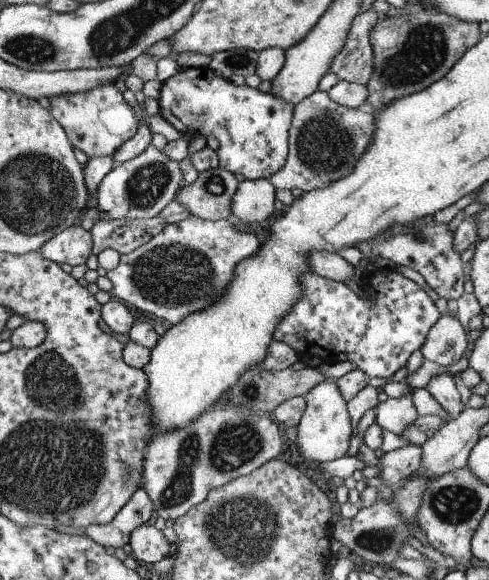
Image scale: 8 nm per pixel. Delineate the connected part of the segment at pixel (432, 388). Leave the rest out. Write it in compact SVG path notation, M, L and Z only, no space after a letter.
M438 373L433 375L424 387L425 391L447 412L449 420L454 420L463 409L453 382L448 373Z

